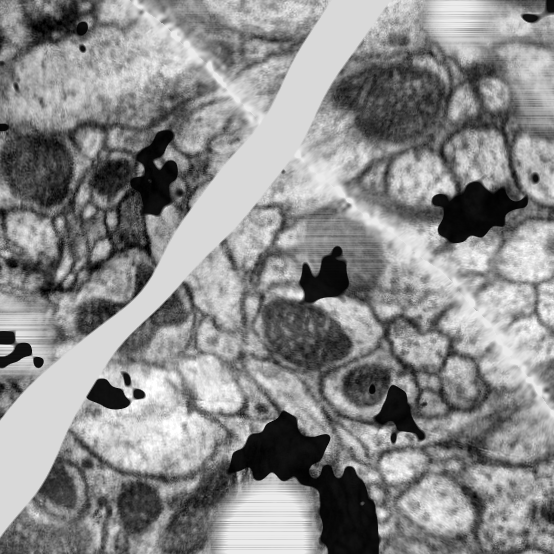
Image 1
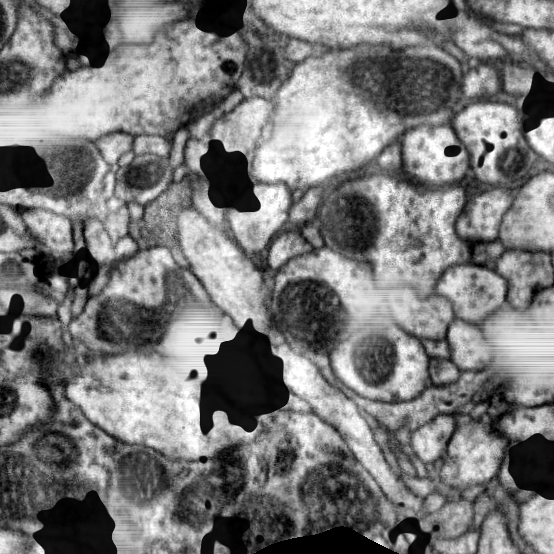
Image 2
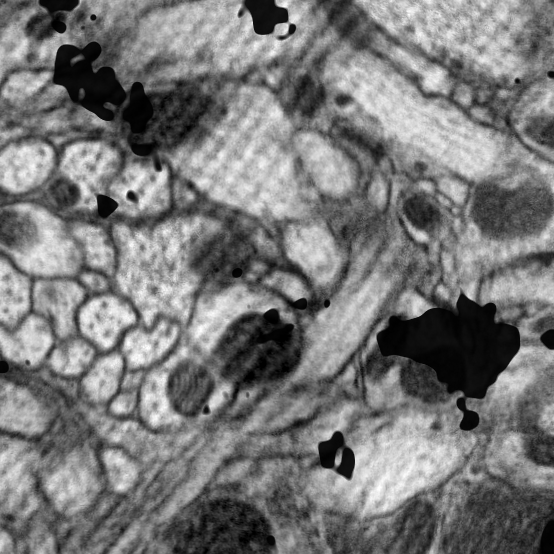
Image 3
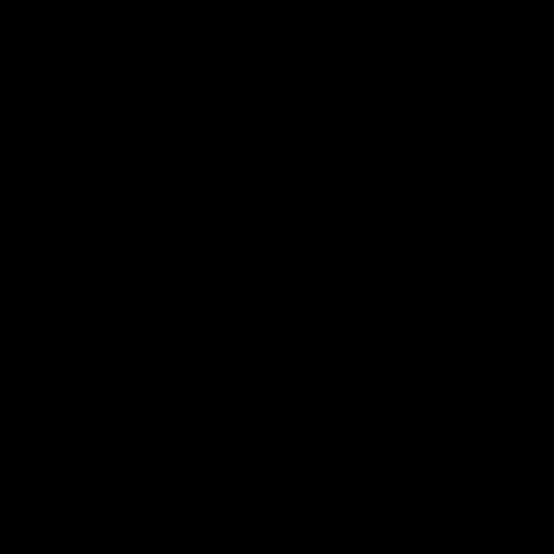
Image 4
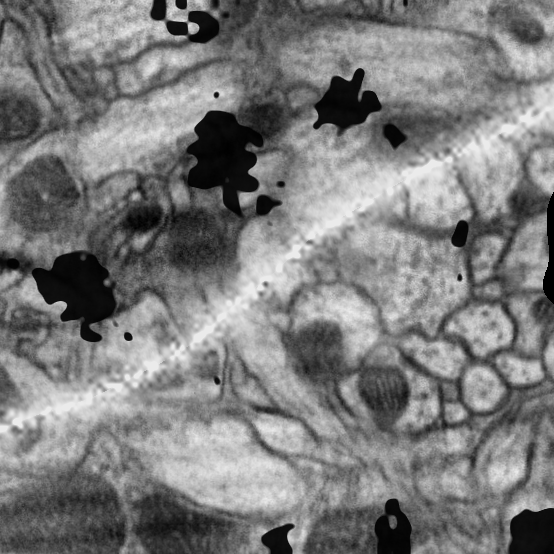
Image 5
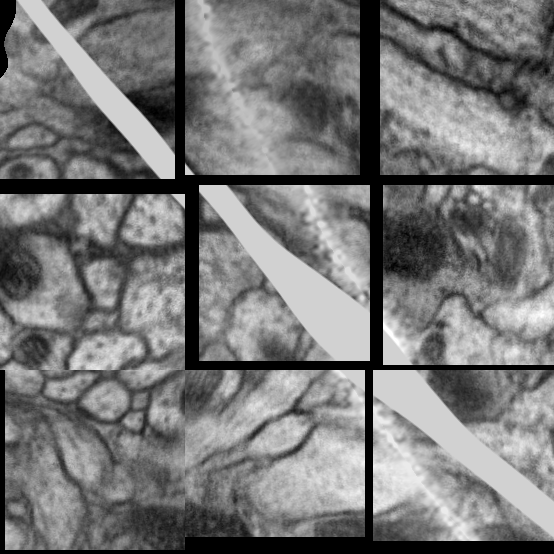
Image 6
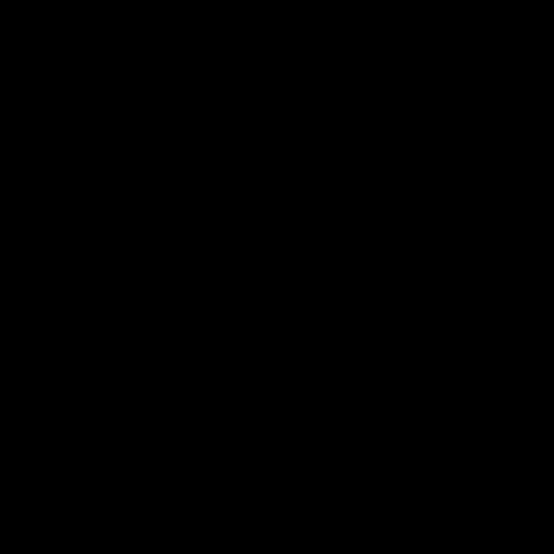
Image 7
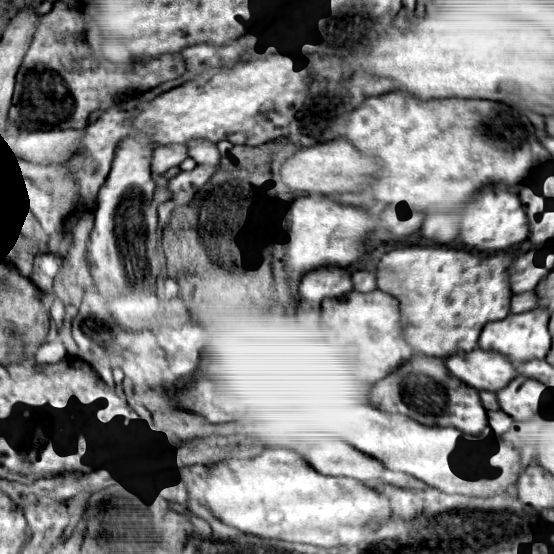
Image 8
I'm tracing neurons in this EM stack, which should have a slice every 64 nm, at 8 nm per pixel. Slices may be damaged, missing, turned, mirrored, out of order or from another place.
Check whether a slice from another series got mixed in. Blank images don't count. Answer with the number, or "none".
none

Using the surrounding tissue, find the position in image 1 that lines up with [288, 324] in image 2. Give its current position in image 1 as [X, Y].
[275, 339]

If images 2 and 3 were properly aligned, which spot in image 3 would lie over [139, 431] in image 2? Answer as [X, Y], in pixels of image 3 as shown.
[420, 481]

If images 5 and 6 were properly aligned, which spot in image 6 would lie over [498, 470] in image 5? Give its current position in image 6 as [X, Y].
[90, 471]

